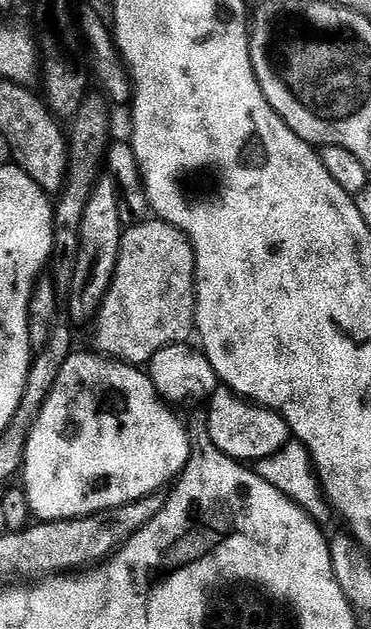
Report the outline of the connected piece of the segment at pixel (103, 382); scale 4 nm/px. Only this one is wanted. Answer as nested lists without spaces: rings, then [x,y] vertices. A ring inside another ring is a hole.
[[[72,353],[68,361],[60,369],[60,377],[56,377],[56,385],[52,385],[52,393],[48,401],[44,401],[44,413],[40,413],[40,421],[36,421],[36,429],[32,429],[32,437],[28,437],[26,460],[20,472],[20,483],[23,483],[24,494],[33,518],[38,521],[54,523],[58,519],[79,519],[85,515],[95,515],[101,511],[110,511],[120,505],[128,505],[137,499],[148,497],[154,491],[161,491],[167,485],[173,484],[186,462],[192,458],[188,437],[183,422],[174,417],[173,413],[165,407],[163,396],[152,385],[149,374],[145,370],[128,363],[119,363],[116,359],[103,357],[101,354],[78,355]]]

